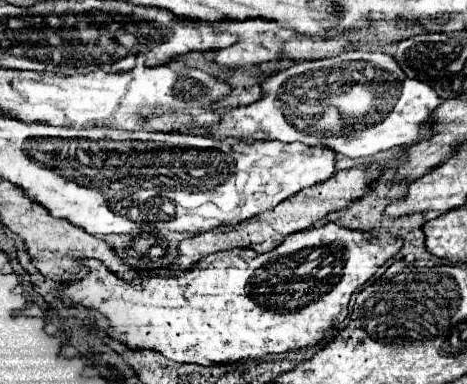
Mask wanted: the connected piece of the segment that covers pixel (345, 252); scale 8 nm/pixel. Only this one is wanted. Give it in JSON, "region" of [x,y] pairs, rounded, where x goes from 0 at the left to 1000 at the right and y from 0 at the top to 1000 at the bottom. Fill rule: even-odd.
{"region":[[[707,578],[685,594],[630,604],[570,661],[548,661],[531,646],[458,656],[437,667],[415,698],[381,708],[381,724],[317,719],[308,729],[266,734],[218,682],[188,677],[180,688],[193,698],[193,714],[171,734],[154,734],[150,750],[133,760],[133,781],[214,807],[236,833],[231,870],[270,901],[338,911],[373,943],[415,943],[433,953],[488,948],[672,901],[694,885],[745,823],[745,786],[767,745],[792,729],[857,646],[861,625],[848,615],[792,615]]]}

